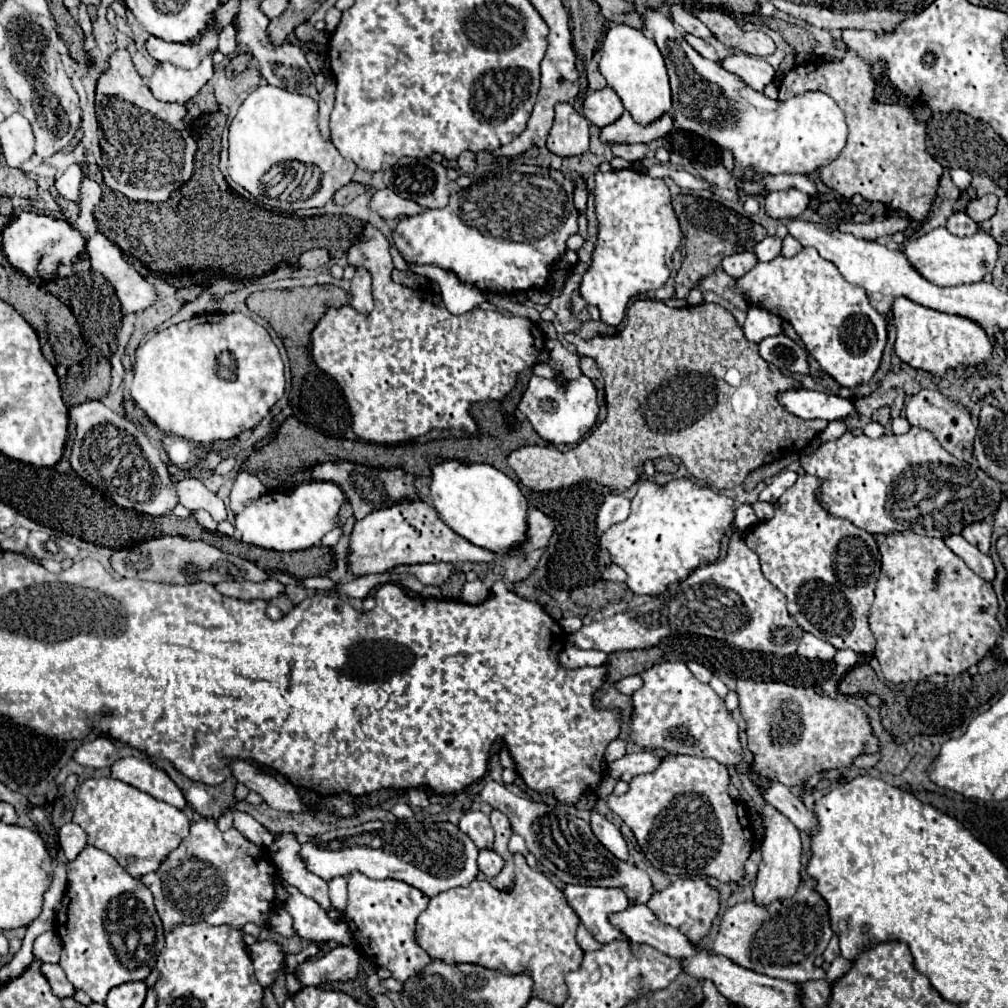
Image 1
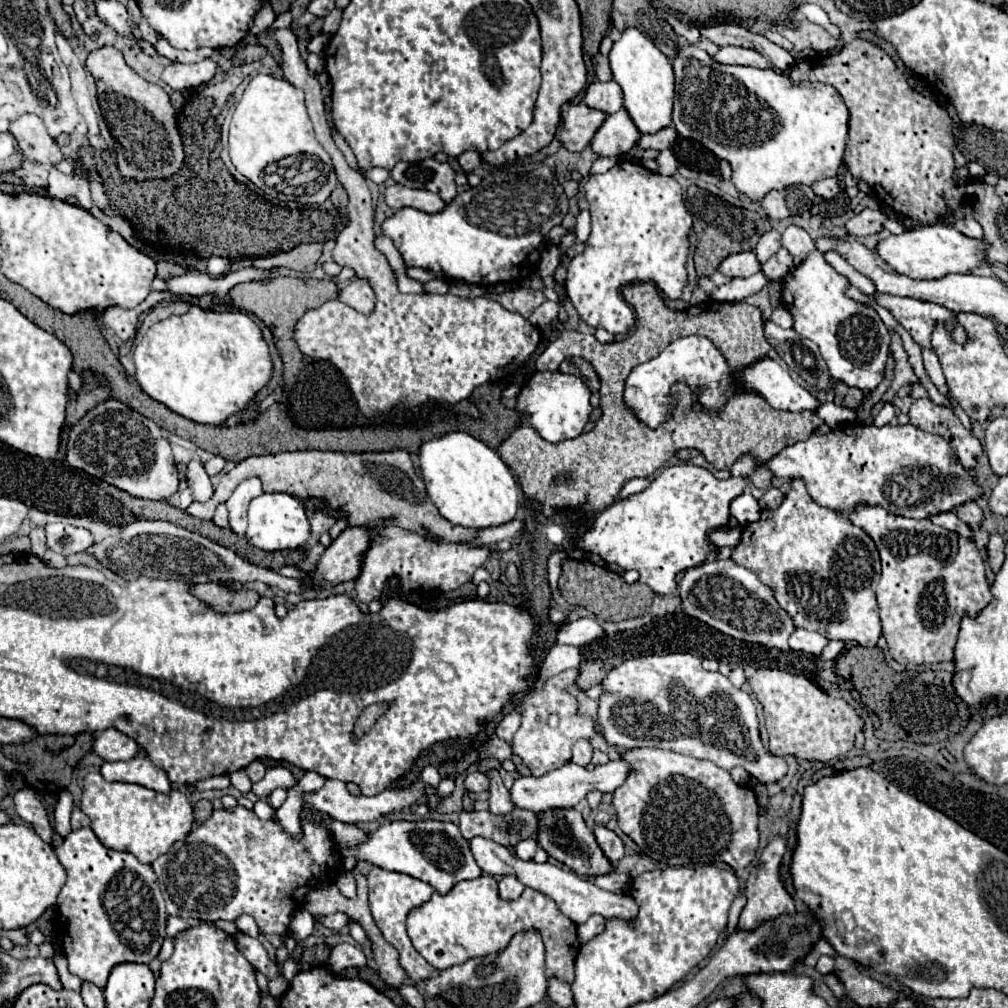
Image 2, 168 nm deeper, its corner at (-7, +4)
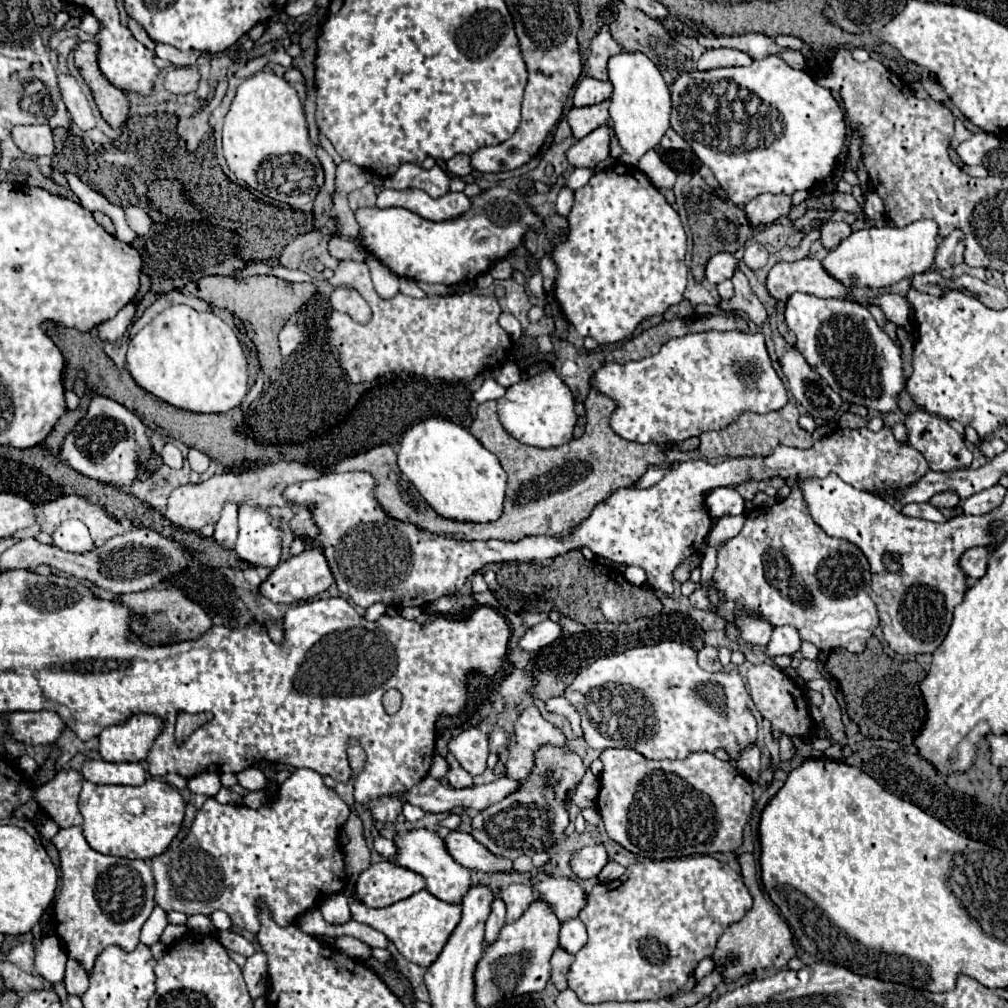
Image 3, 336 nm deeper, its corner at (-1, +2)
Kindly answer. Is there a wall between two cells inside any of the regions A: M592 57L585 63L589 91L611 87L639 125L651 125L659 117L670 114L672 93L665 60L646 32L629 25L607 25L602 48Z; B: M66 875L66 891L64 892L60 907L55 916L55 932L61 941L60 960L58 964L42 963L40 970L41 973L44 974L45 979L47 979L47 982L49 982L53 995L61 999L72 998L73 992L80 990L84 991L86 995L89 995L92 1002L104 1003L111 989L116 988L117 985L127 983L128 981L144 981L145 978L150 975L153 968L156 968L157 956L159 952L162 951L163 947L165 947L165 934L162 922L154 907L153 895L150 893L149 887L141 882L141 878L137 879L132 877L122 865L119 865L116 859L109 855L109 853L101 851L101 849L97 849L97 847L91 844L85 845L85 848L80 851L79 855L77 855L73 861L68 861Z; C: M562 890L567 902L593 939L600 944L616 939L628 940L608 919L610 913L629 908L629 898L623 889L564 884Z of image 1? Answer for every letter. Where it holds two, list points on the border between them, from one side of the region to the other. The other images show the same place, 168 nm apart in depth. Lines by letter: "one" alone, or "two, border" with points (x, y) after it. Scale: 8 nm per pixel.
A: two, border (599, 51), (600, 56), (597, 68), (608, 86)
B: two, border (58, 963), (66, 978), (76, 989)
C: one

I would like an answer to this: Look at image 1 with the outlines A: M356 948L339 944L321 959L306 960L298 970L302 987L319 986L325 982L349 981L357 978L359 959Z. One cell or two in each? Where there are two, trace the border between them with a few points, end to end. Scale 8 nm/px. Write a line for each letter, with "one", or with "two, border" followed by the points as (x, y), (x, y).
A: one

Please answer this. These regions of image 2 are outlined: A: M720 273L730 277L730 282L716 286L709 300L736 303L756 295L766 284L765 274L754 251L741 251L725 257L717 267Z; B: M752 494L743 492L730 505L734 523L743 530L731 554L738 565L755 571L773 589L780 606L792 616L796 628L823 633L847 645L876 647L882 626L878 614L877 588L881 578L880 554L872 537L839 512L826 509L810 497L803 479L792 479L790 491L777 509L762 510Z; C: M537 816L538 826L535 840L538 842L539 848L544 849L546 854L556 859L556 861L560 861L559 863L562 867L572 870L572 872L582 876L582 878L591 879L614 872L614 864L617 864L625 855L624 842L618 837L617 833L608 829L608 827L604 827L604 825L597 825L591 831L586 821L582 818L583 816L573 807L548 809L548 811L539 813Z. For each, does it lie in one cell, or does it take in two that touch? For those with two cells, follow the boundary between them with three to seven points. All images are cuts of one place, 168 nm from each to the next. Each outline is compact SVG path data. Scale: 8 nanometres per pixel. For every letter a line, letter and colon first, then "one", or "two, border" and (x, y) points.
A: two, border (760, 269), (749, 276), (735, 277), (731, 280)
B: two, border (763, 510), (758, 520), (751, 522), (742, 529)
C: two, border (593, 831), (595, 840), (603, 850), (603, 854), (613, 864)

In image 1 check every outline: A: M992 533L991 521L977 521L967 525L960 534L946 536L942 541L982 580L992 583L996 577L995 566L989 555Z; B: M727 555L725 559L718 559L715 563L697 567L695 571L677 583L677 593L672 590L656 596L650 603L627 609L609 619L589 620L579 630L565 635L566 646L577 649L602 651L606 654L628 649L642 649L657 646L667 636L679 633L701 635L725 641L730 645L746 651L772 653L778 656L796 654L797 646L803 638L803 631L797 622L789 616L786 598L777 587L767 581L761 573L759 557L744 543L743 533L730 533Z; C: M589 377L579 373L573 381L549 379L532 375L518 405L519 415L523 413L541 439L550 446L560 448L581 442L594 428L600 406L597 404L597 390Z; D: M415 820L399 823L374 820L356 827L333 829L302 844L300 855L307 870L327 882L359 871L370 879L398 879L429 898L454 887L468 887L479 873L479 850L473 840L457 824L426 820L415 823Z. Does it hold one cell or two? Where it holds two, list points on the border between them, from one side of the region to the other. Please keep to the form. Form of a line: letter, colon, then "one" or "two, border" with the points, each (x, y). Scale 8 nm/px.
A: two, border (960, 535), (974, 544), (988, 554)
B: one
C: one
D: one

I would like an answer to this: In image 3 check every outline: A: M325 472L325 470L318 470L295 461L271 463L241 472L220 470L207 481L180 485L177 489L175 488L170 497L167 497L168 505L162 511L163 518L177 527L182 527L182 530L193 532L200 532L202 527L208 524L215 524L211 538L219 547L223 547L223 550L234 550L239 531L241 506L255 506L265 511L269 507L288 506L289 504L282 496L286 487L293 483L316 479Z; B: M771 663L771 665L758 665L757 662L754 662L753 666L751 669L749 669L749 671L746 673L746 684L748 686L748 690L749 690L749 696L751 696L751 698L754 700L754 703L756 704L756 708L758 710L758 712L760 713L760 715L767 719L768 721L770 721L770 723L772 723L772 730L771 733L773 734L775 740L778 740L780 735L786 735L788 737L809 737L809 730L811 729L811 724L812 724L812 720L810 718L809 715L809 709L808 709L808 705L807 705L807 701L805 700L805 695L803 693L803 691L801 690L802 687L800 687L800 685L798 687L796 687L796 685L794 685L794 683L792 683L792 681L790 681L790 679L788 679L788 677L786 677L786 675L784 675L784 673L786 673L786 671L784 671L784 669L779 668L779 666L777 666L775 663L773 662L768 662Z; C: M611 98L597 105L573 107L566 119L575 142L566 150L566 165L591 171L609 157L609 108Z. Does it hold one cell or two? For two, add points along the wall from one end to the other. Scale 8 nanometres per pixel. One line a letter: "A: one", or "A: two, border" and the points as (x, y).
A: two, border (238, 508), (233, 503), (228, 502), (222, 508), (215, 524)
B: one
C: two, border (608, 125), (602, 124), (576, 140)

